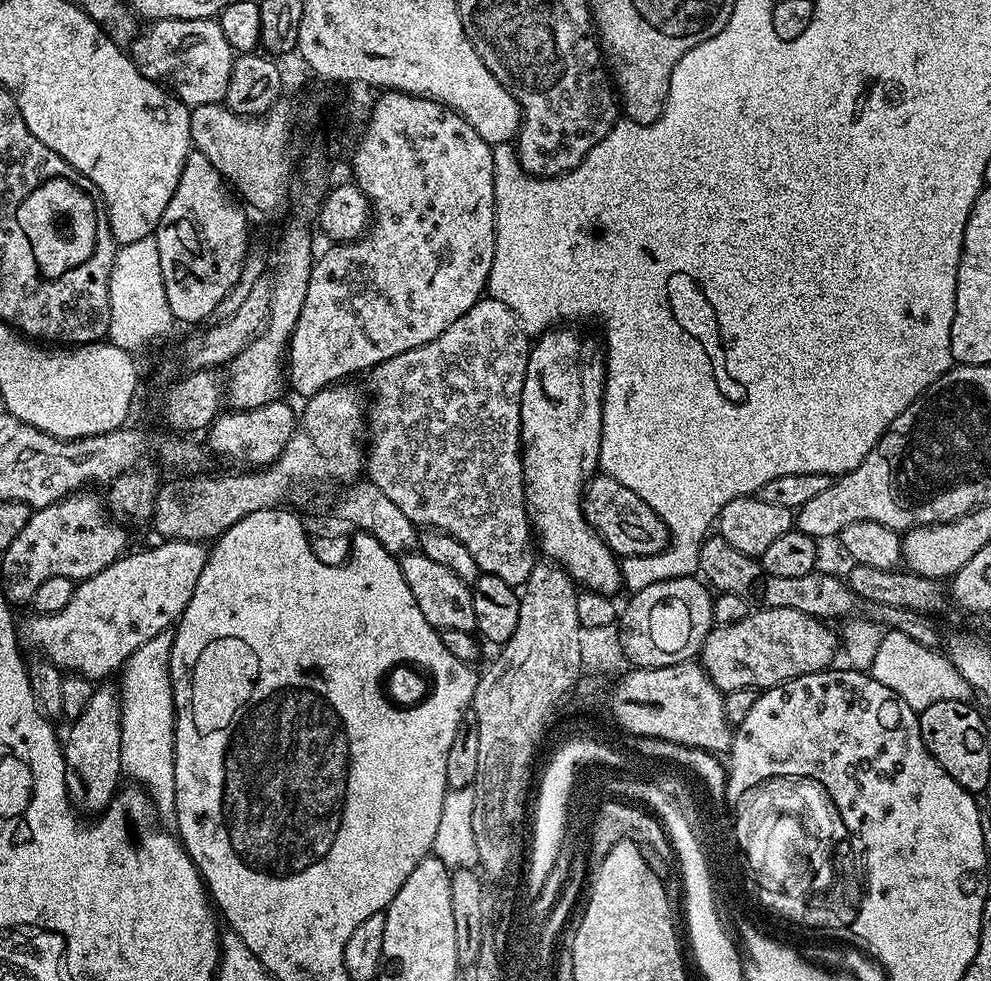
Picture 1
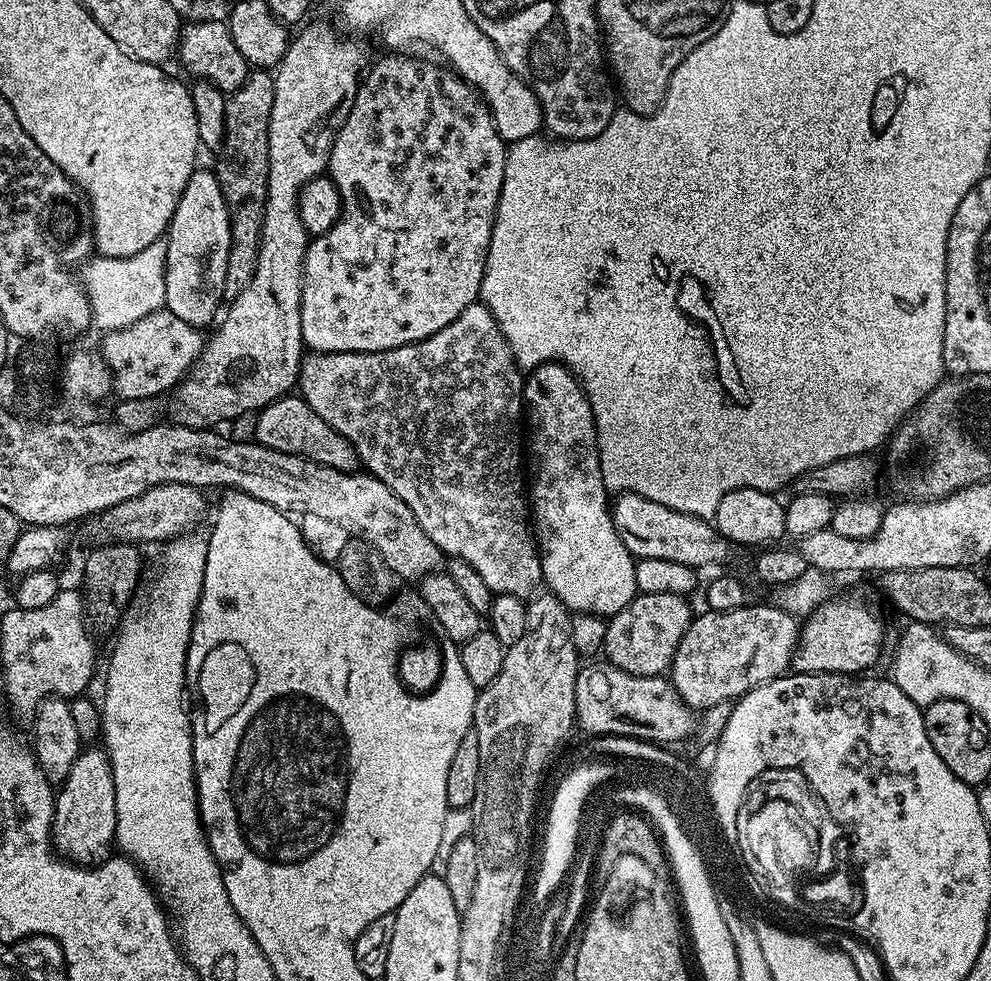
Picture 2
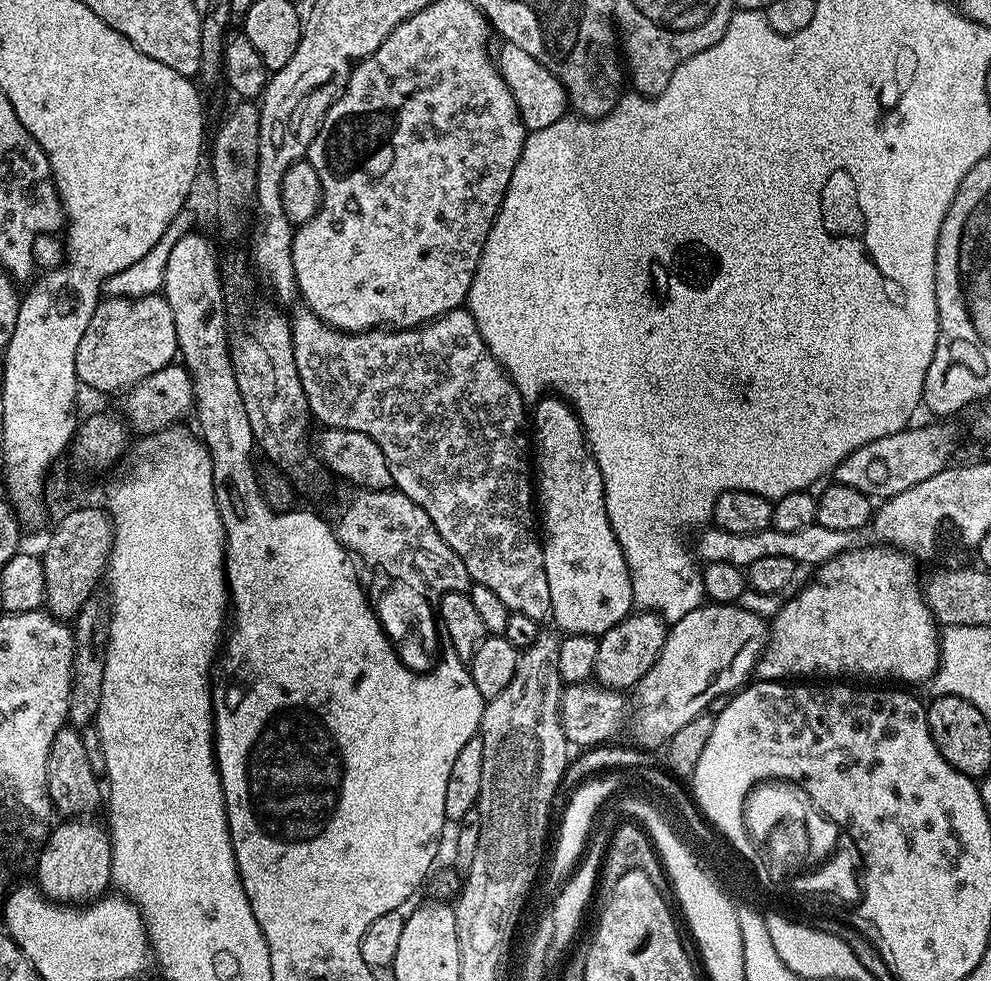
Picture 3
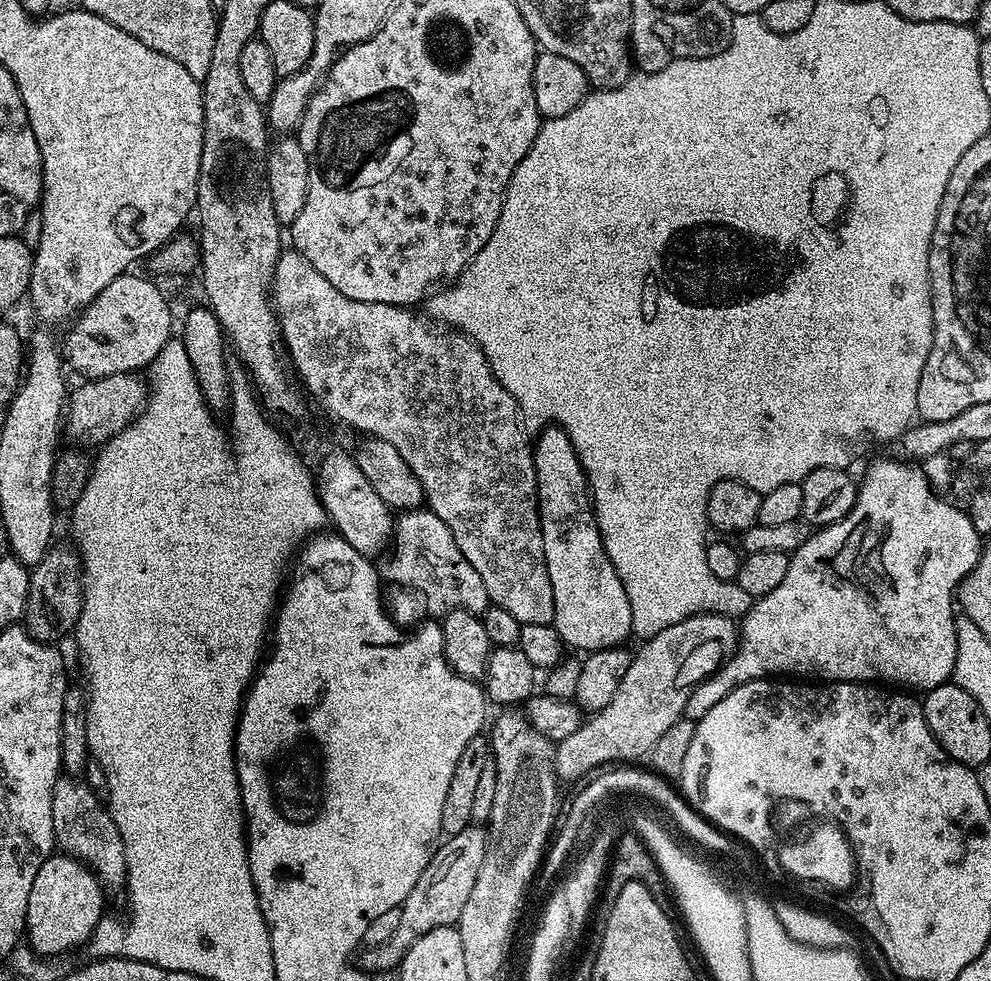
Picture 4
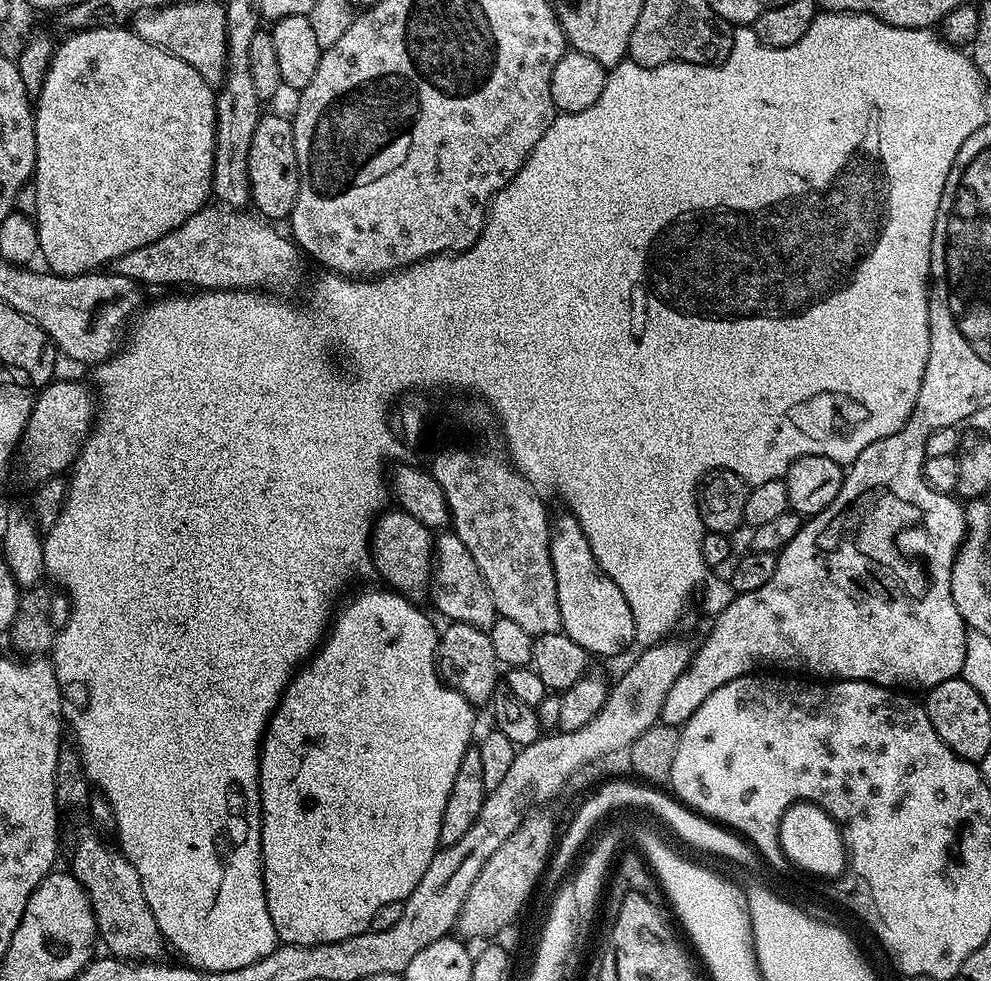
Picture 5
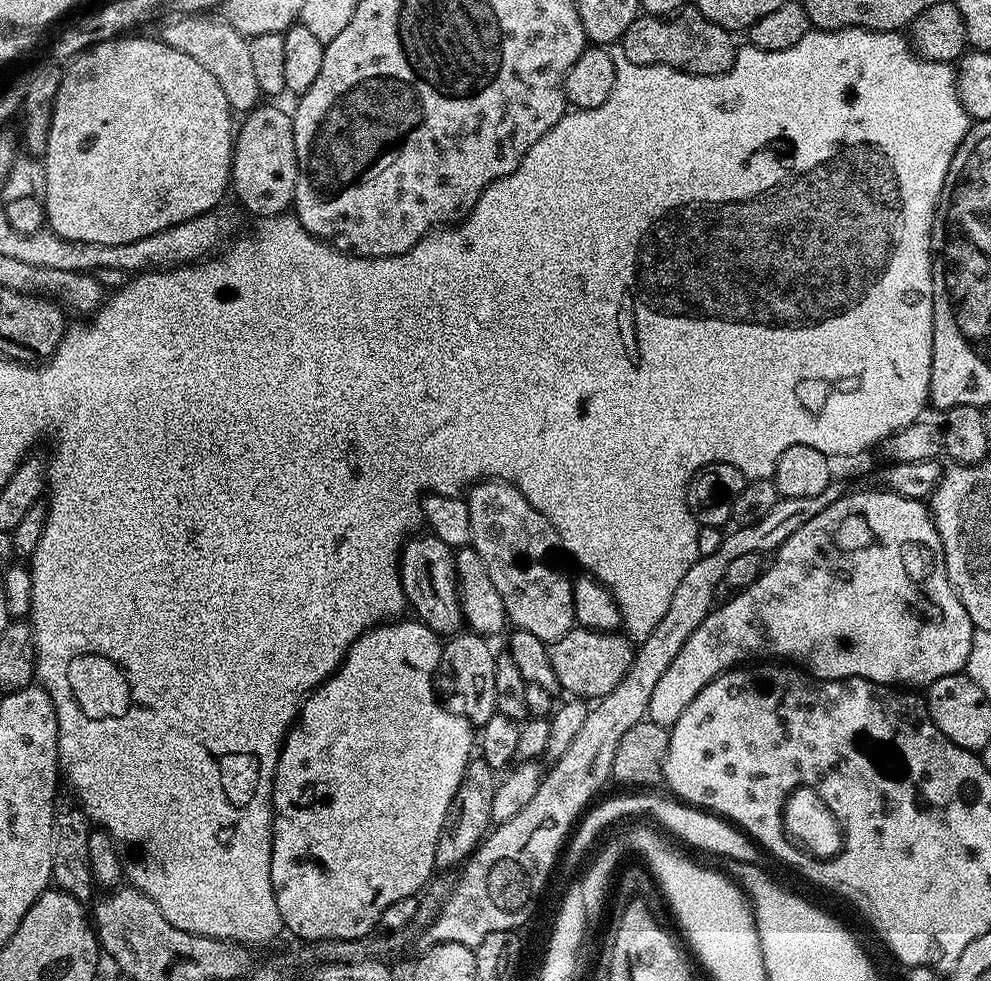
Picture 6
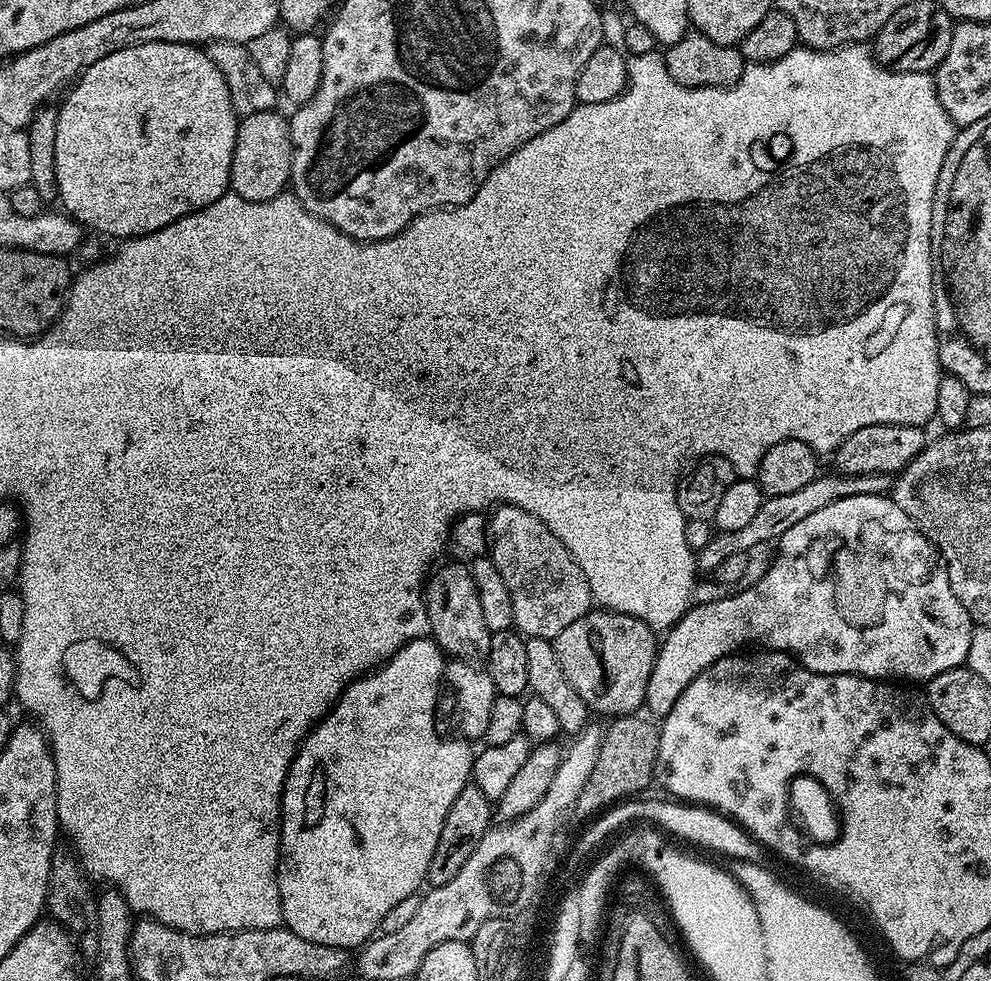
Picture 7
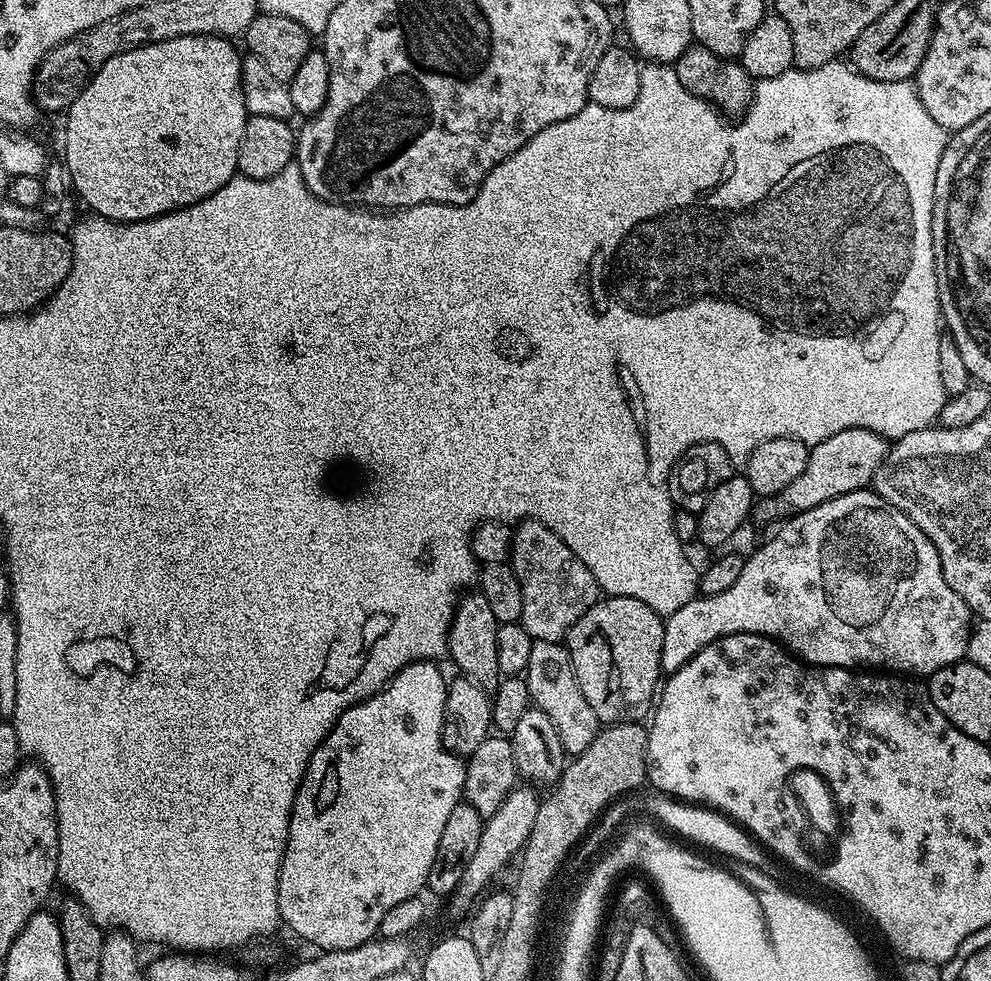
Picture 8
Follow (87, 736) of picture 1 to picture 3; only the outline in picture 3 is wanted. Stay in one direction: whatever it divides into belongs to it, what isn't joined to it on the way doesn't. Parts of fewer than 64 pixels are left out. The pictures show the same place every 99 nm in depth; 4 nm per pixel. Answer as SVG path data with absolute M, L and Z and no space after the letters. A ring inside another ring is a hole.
M68 818L51 829L48 839L45 840L43 848L40 849L35 861L36 868L35 883L41 892L50 900L61 904L83 906L93 900L100 899L109 891L112 883L112 838L109 829L103 823L95 824L92 818Z

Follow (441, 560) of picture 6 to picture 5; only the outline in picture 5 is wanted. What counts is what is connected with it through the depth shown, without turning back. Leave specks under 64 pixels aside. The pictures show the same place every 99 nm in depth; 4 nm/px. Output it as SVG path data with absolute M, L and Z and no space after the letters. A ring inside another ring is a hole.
M385 510L377 515L372 525L370 547L375 575L380 575L389 589L413 602L420 602L423 596L425 599L434 567L433 529L422 526L418 518L410 518L410 514L405 512Z

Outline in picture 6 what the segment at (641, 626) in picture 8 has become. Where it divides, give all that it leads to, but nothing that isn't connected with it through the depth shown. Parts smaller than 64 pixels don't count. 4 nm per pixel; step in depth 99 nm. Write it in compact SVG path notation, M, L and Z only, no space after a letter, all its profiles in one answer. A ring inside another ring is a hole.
M573 627L562 638L548 644L550 666L554 668L556 681L569 697L595 702L610 694L618 682L630 670L634 655L634 644L627 635L595 632L592 628Z

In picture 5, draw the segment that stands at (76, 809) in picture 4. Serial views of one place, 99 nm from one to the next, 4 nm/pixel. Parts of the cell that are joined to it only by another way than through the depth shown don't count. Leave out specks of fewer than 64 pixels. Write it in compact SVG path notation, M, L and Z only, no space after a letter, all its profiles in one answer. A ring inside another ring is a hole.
M99 835L80 836L72 848L70 871L79 880L90 898L96 919L96 935L101 945L109 948L118 960L152 962L160 951L165 951L166 941L158 930L158 922L146 902L140 885L138 870L124 857L119 847L107 844Z

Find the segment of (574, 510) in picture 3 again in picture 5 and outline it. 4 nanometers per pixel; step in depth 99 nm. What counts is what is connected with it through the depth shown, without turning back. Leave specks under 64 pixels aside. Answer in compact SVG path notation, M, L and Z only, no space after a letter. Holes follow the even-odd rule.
M563 514L551 521L550 562L554 566L554 582L558 582L558 610L562 610L562 631L582 650L593 657L616 656L633 647L636 631L634 614L626 606L626 598L612 579L598 566L590 542L578 526L578 518Z

